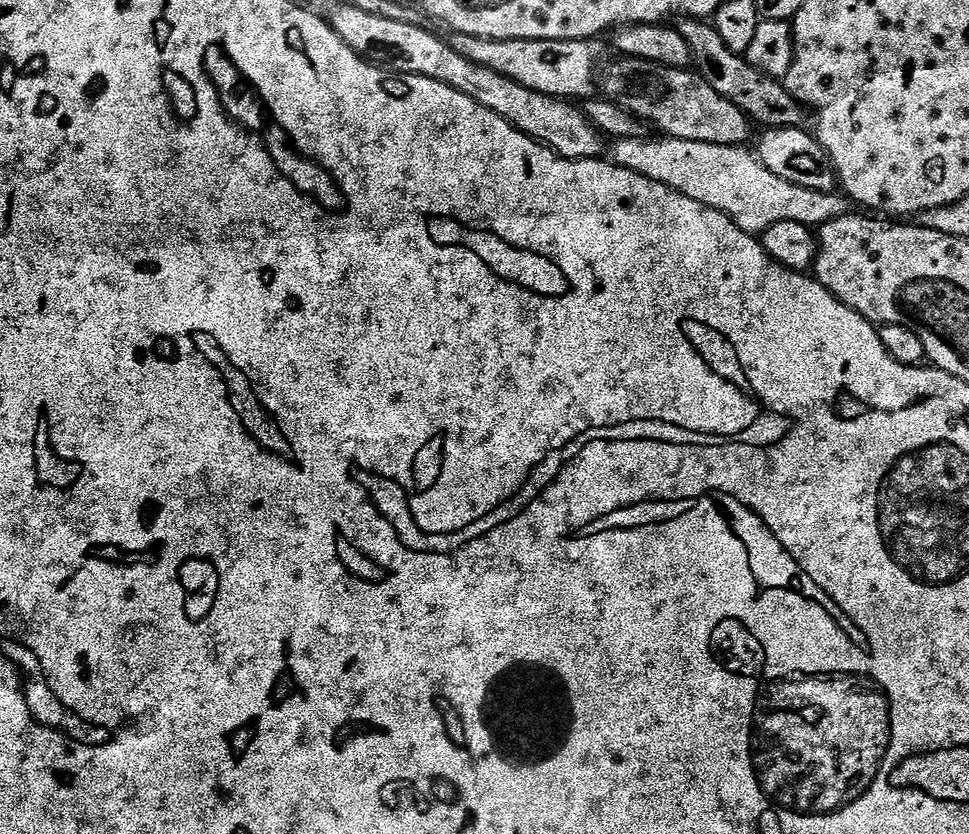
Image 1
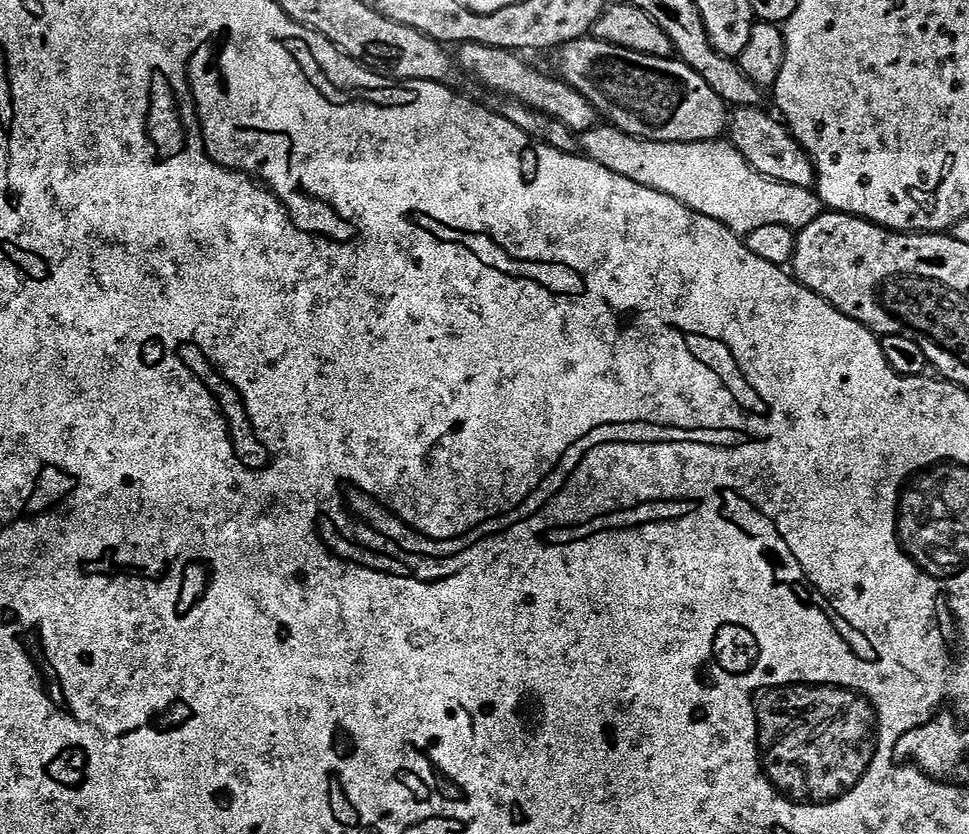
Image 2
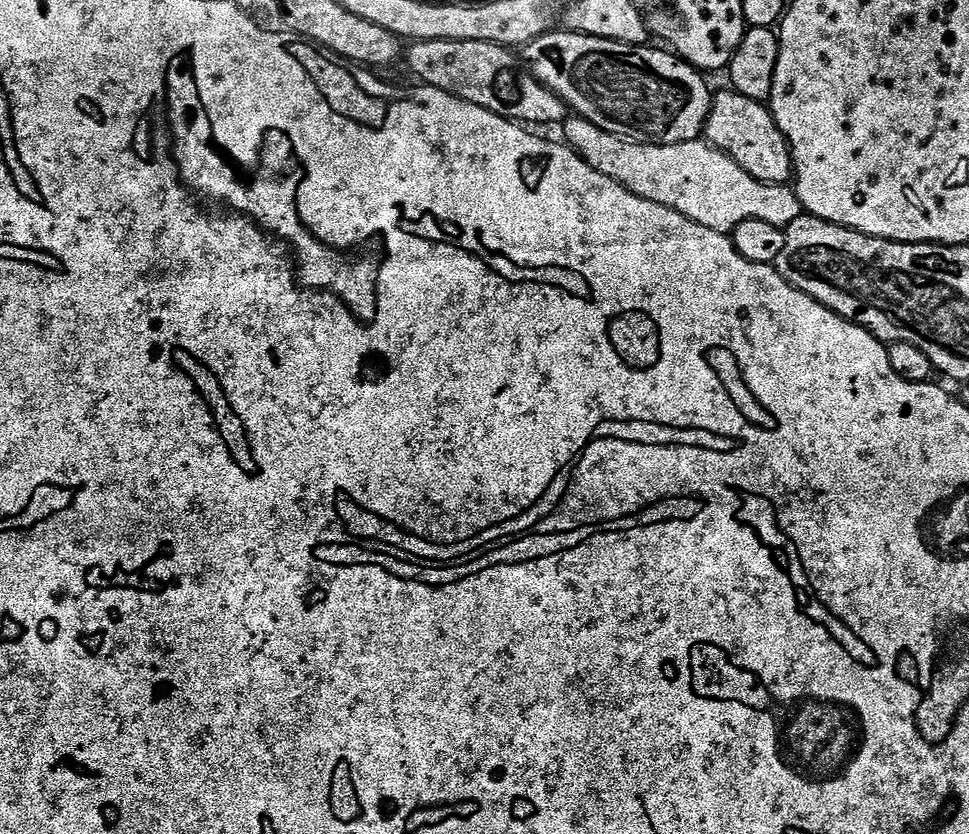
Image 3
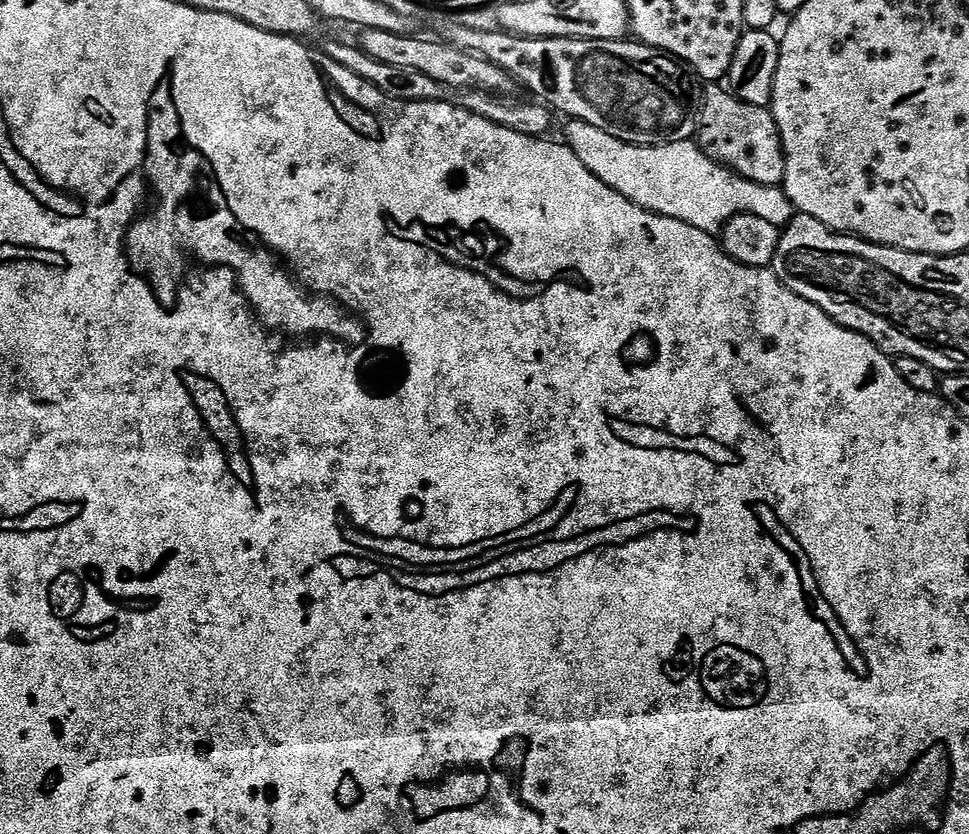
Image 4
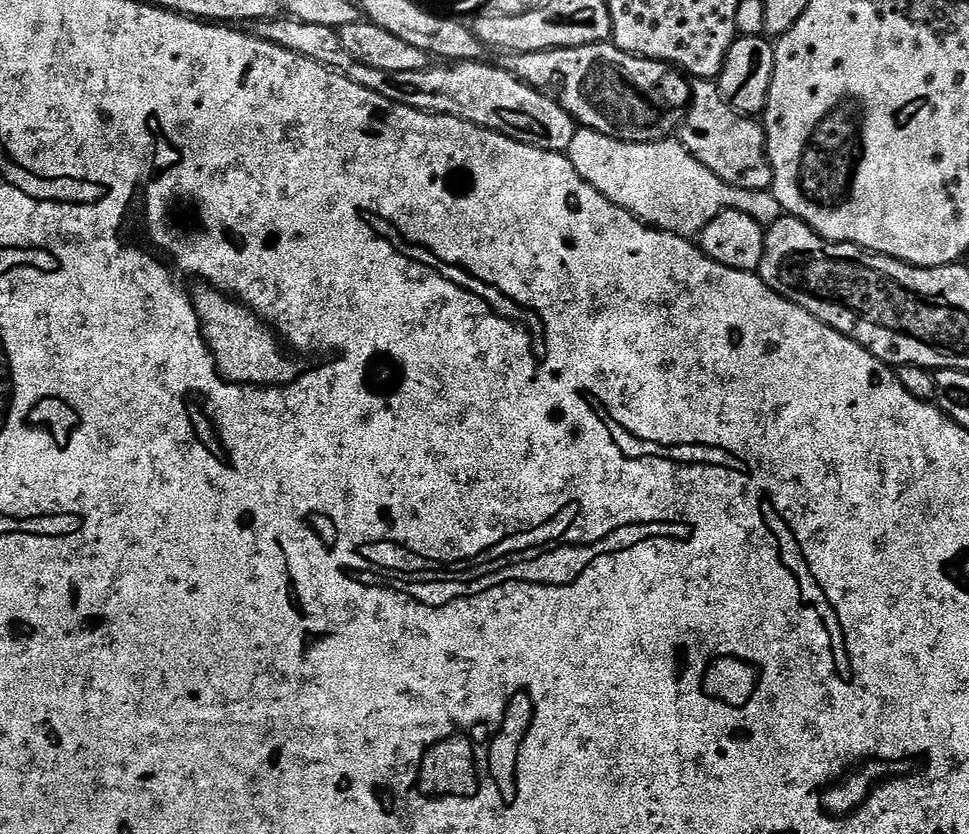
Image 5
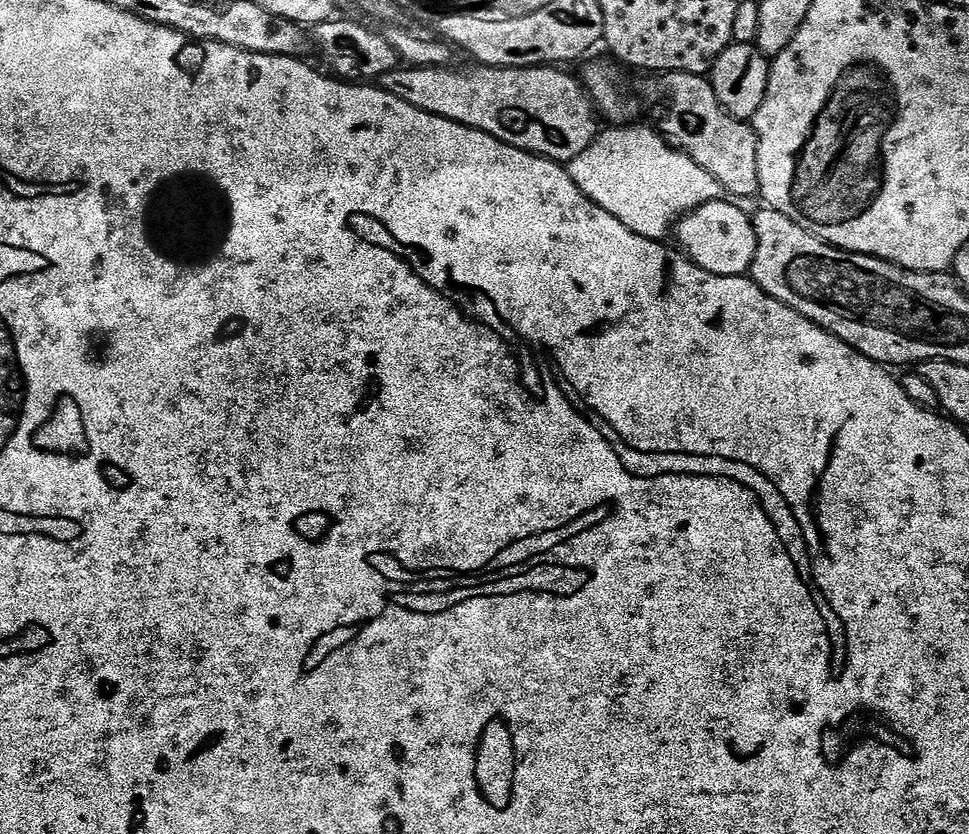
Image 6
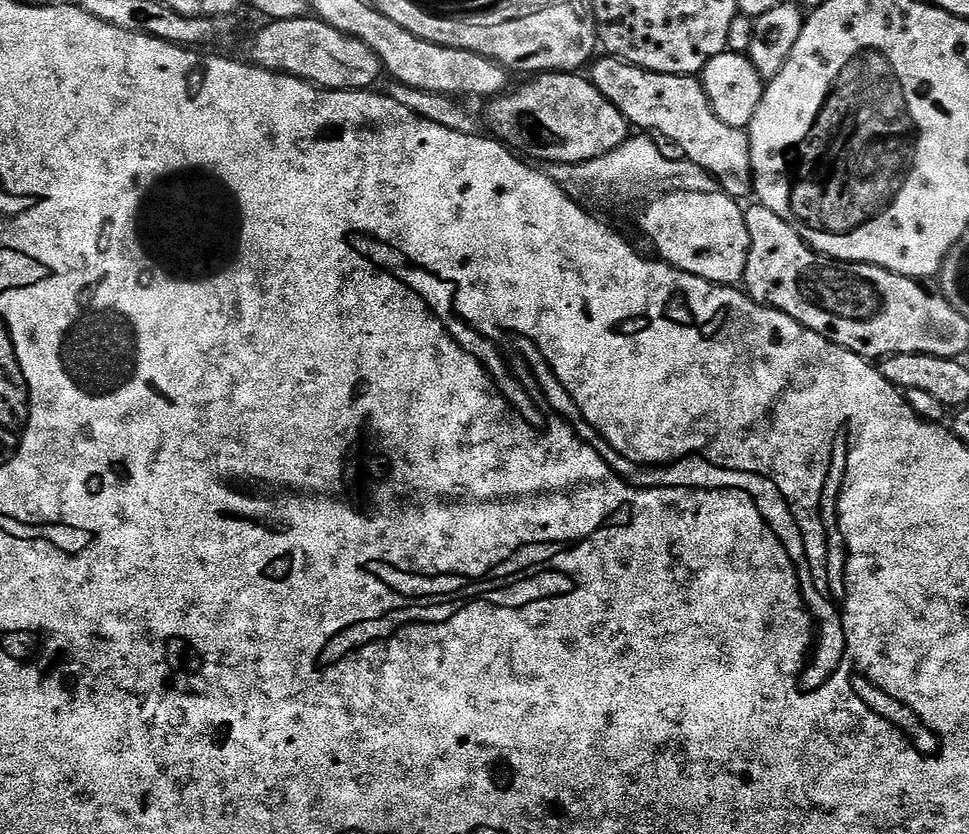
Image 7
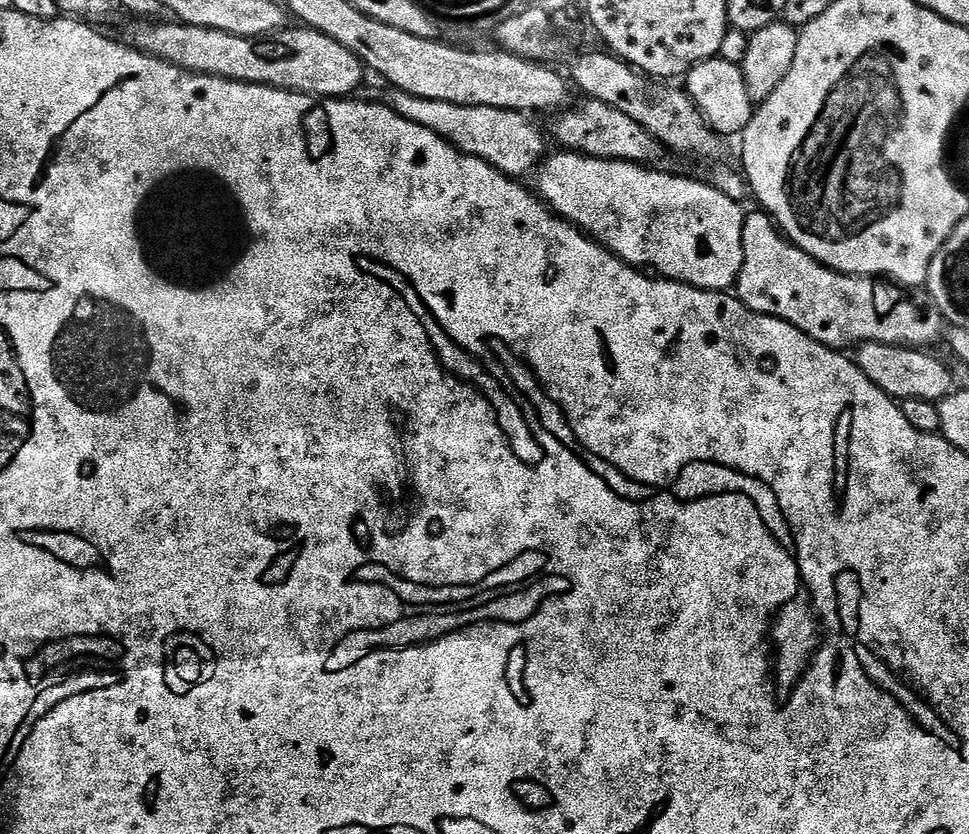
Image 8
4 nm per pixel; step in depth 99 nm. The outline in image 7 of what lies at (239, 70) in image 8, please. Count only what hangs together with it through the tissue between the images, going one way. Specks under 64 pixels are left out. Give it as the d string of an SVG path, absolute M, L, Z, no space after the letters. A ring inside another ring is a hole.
M305 14L293 20L274 20L248 44L247 59L257 68L297 76L307 84L329 90L368 90L379 76L382 65L378 54L358 38L342 34L334 26Z

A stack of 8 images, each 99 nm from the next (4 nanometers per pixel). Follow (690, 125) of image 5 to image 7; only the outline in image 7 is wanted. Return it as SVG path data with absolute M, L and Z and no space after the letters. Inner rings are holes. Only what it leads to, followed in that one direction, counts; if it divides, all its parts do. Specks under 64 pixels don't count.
M596 58L591 61L590 79L592 84L623 114L633 129L644 134L655 134L661 141L669 140L676 144L681 157L706 170L716 179L717 185L733 198L741 198L747 192L751 193L754 188L754 177L752 175L752 155L750 154L750 142L748 133L743 128L726 126L718 114L710 106L710 102L704 93L704 86L694 76L675 76L674 74L658 74L647 72L645 68L639 68L628 64L624 60L615 58Z

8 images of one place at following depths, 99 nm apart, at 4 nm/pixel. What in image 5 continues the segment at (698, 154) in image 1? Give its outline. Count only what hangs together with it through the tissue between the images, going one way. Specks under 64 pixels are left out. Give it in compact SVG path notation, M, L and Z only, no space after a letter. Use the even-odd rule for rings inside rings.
M580 126L566 155L574 170L578 170L580 177L590 182L594 190L636 219L664 232L699 237L708 223L723 212L750 214L750 218L765 226L772 225L782 215L778 198L771 190L742 190L722 182L718 174L706 170L706 166L691 156L676 138L658 138L649 144L635 144Z

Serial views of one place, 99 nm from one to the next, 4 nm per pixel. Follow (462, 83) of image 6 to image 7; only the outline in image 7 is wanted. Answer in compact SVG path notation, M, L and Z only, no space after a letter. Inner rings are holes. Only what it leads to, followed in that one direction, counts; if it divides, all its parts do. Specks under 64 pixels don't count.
M541 72L525 79L528 81L516 89L513 87L489 99L491 131L504 144L521 153L529 152L549 164L581 164L622 146L630 135L628 120L614 102L598 91L587 75L580 75L584 74Z

